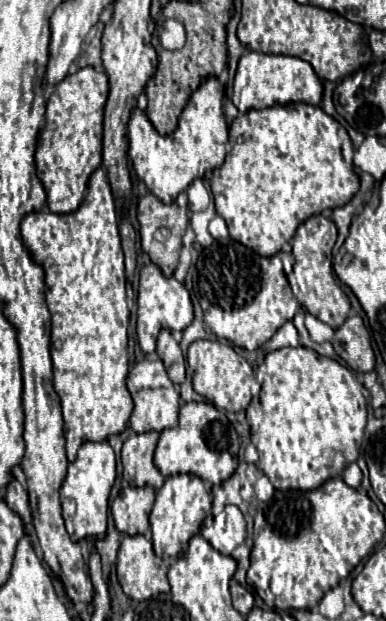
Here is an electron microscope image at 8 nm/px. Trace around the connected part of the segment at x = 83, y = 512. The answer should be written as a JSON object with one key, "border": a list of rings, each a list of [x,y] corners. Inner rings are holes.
{"border":[[[84,442],[76,460],[68,466],[66,480],[60,490],[62,516],[72,542],[104,540],[108,528],[108,496],[116,480],[116,458],[108,442]]]}

